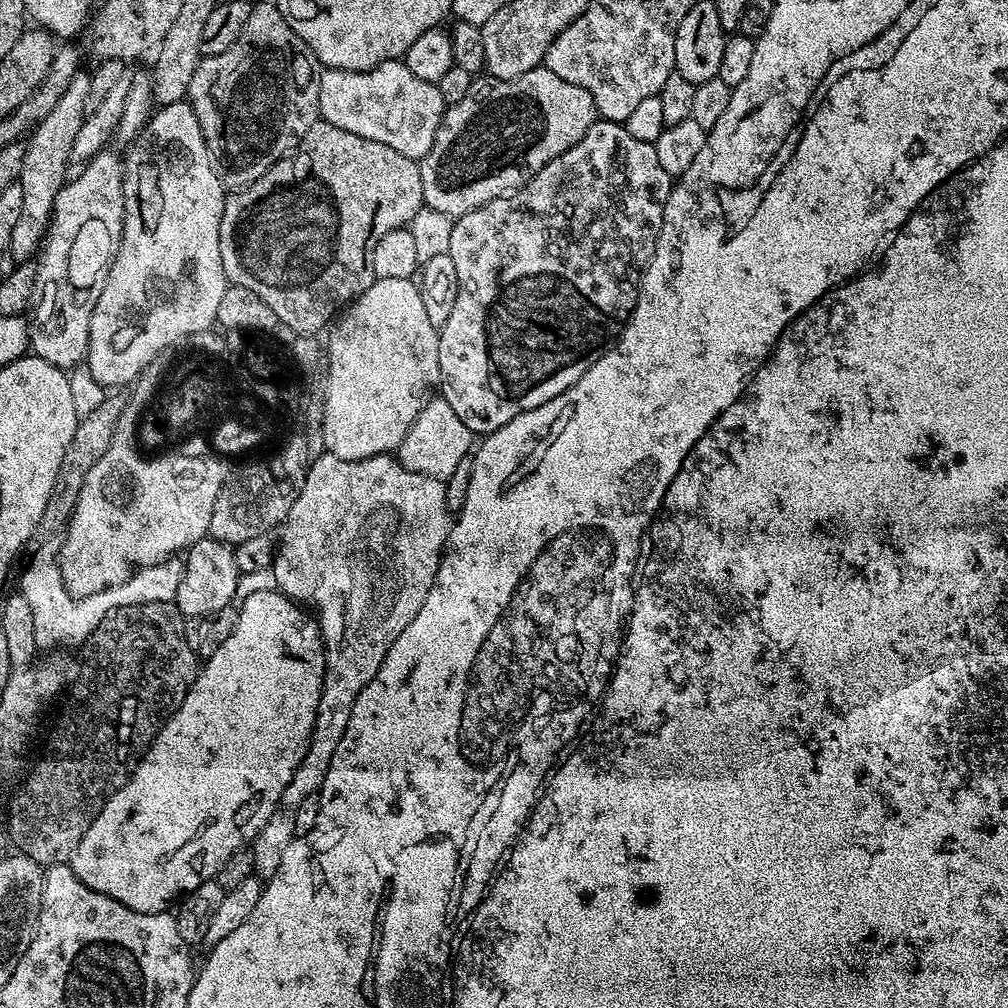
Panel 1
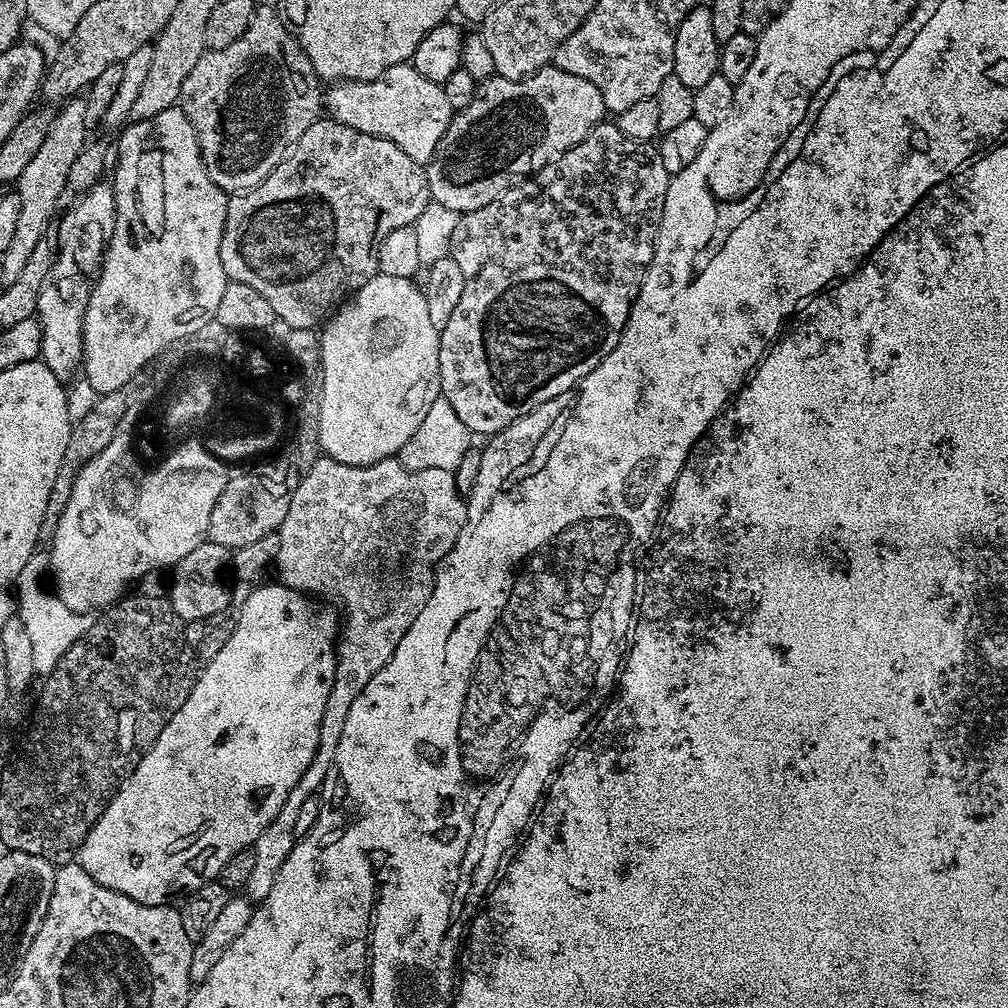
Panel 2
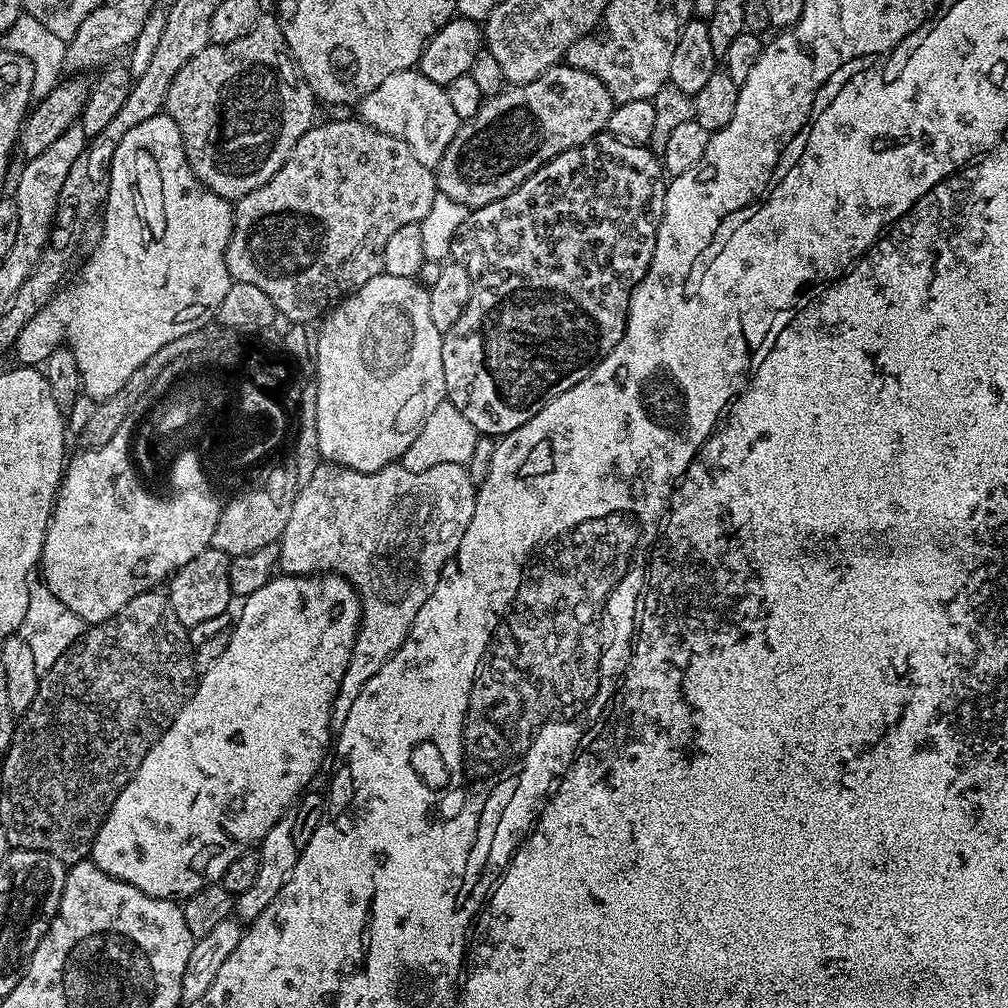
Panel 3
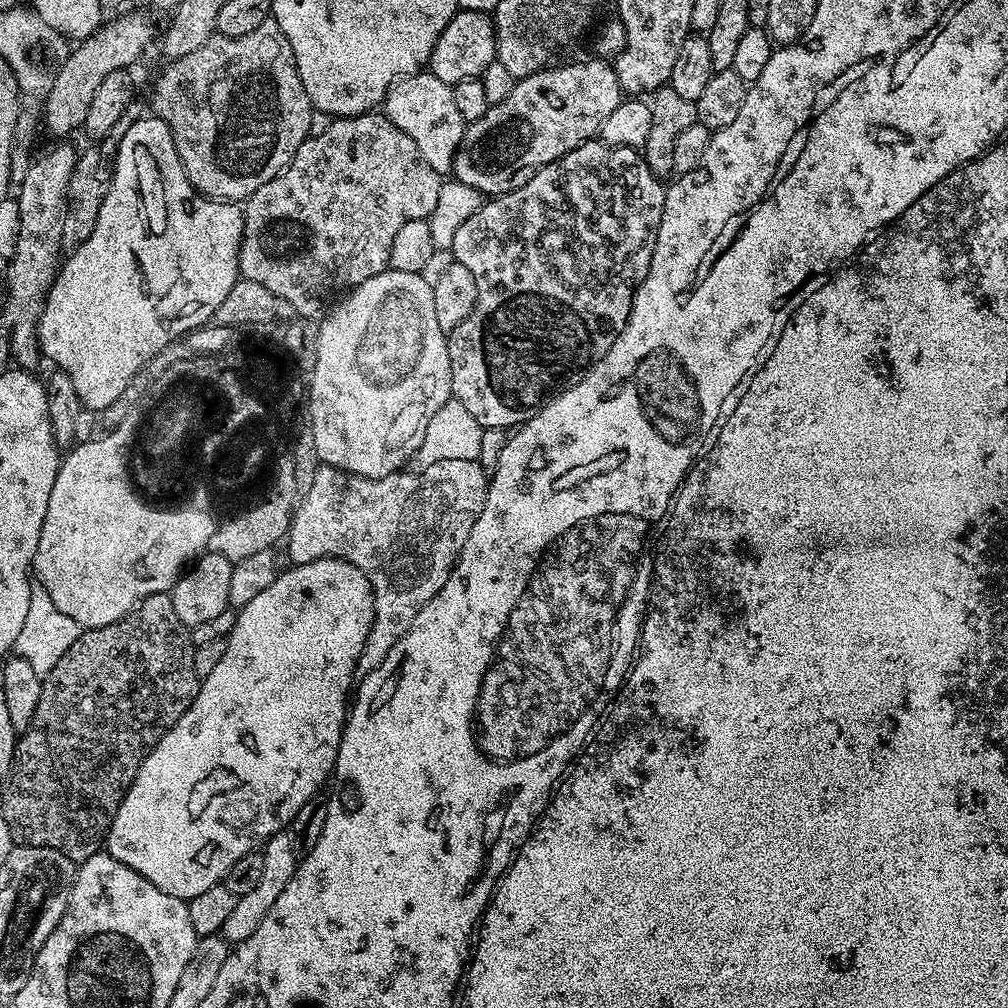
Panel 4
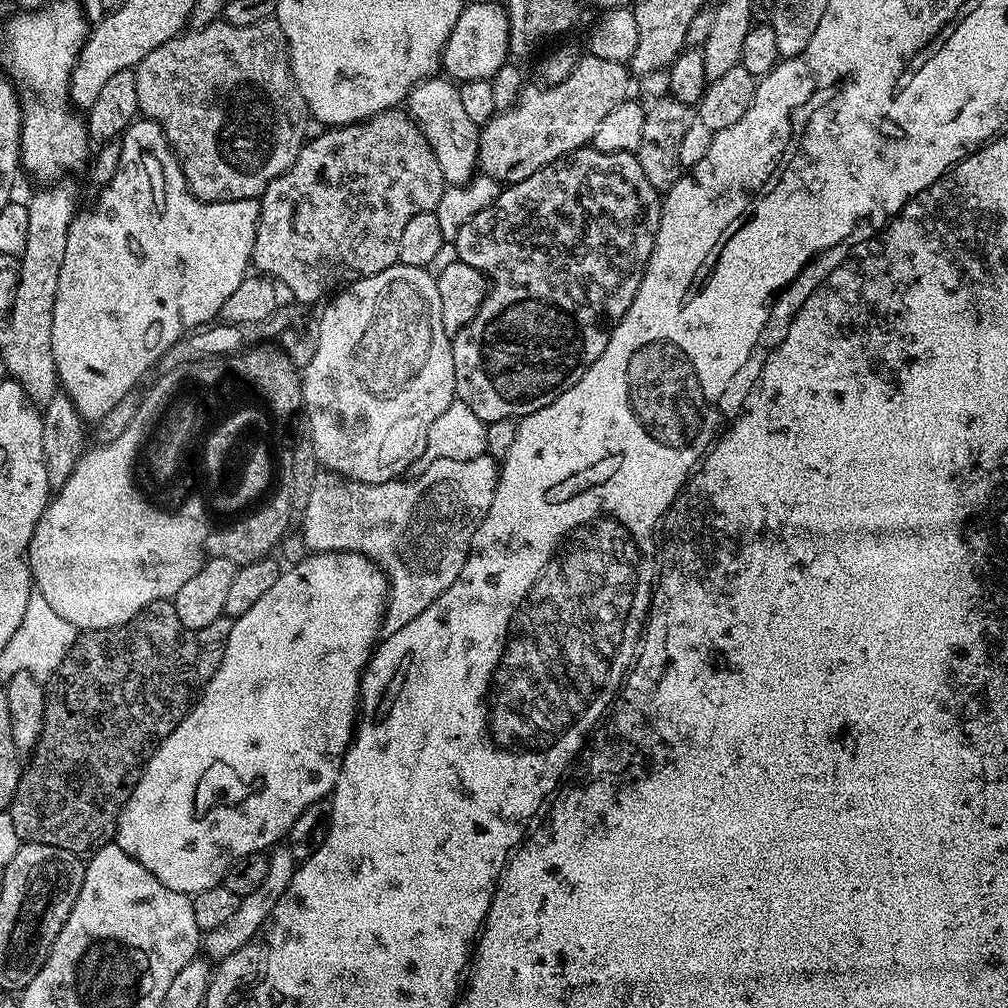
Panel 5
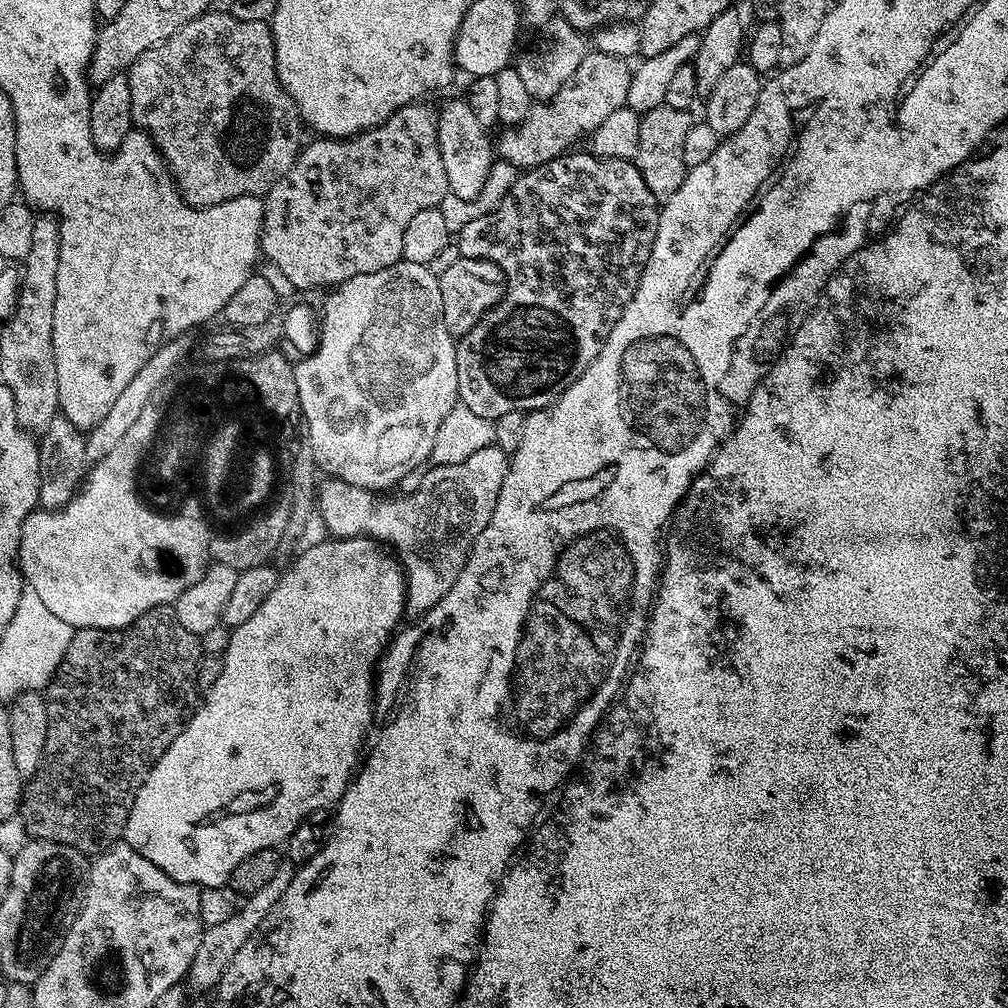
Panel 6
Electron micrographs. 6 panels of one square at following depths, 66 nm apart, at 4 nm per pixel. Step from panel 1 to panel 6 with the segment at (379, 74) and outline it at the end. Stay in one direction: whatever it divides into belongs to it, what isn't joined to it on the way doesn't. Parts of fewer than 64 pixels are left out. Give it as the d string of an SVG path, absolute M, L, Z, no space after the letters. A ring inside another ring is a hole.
M467 99L448 100L438 108L438 146L442 166L446 166L446 182L451 195L472 200L486 186L494 163L494 144L488 136L489 129L478 123L474 110L470 110Z

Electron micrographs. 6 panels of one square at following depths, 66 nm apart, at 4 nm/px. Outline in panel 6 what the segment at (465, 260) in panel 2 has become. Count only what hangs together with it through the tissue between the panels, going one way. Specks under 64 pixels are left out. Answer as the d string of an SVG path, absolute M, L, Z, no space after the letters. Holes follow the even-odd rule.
M569 150L562 156L554 157L550 162L521 171L517 175L514 186L510 186L510 194L502 198L502 202L494 211L490 214L482 214L482 218L474 218L474 222L462 226L462 230L454 236L454 243L460 247L461 256L494 262L503 270L506 281L504 297L467 334L459 337L456 345L459 403L474 410L474 414L482 414L482 418L493 422L502 414L511 412L527 414L535 412L538 408L549 407L588 369L590 362L598 358L610 330L614 330L614 322L622 318L622 310L626 310L630 298L634 298L634 290L638 290L642 270L650 258L650 250L658 234L661 205L656 196L650 194L650 186L642 182L642 174L636 169L635 163L630 160L598 158L587 150L576 151Z

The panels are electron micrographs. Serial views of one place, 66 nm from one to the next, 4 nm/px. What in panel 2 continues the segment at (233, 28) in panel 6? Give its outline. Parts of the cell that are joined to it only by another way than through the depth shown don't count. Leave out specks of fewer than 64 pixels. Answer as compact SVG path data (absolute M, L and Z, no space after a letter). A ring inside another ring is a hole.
M261 3L246 26L246 34L222 50L205 51L182 82L178 107L186 114L202 154L206 174L229 194L247 192L258 186L283 162L292 147L322 116L322 81L312 68L310 58L300 49L283 15L271 3Z

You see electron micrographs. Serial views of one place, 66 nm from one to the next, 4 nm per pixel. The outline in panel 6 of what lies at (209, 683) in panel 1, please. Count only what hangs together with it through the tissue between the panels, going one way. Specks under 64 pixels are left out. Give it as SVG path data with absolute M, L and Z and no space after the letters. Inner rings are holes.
M367 536L327 539L313 548L304 548L288 565L293 564L280 572L279 582L274 586L274 590L270 590L266 602L258 606L258 611L248 621L242 622L242 626L231 629L229 646L223 655L222 674L218 674L218 682L214 682L214 686L210 686L203 693L202 703L188 719L178 738L174 738L174 742L170 742L162 758L158 758L158 762L150 770L134 798L130 818L124 827L123 843L138 850L142 858L150 858L150 862L154 862L158 870L170 874L170 878L178 882L195 884L199 889L227 884L238 862L250 858L250 854L258 854L267 848L283 845L290 838L290 834L294 834L298 822L305 820L311 812L339 805L344 791L352 783L362 749L374 724L374 673L392 637L401 627L400 619L405 619L406 616L404 569L387 547L368 539Z

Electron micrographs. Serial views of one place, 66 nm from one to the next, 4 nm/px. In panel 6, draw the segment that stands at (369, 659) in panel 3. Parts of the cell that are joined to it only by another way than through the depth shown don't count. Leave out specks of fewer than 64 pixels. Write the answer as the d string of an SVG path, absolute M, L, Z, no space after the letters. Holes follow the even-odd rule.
M491 444L470 454L466 462L429 467L420 477L418 490L396 494L396 497L392 497L392 494L377 494L366 488L350 486L350 482L328 478L318 488L318 516L320 514L324 519L324 524L332 531L329 533L333 537L367 536L391 549L400 561L400 567L404 569L405 613L409 617L419 618L435 604L442 602L442 598L446 598L450 591L450 586L458 582L458 574L462 566L466 566L478 534L486 530L486 522L490 522L490 514L494 514L494 506L498 506L498 494L506 478L509 459L509 453Z

